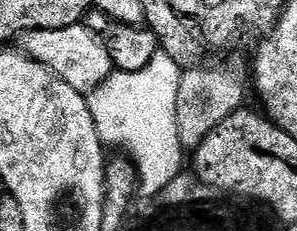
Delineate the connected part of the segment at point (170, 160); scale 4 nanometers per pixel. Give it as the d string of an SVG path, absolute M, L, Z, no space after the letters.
M163 51L154 55L142 71L113 72L87 98L94 127L105 146L117 145L136 167L141 194L157 195L185 168L186 150L178 139L178 87L182 70Z

